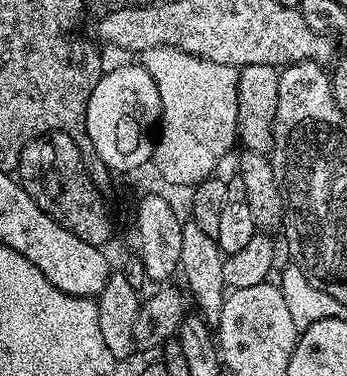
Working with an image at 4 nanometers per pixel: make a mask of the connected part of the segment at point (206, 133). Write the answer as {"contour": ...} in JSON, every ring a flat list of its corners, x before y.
{"contour":[[167,45,152,47,141,54,140,64,152,75,160,91,162,116,160,132,152,154,152,165,166,181,174,185,193,187,205,177,211,176,222,161,222,156,236,145,238,136,238,74,239,70,232,65,214,63,204,57,197,57]]}

